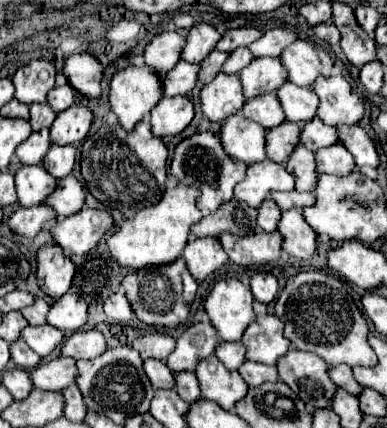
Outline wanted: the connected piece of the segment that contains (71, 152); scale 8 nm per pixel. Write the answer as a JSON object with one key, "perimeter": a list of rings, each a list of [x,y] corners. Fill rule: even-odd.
{"perimeter":[[[54,146],[46,152],[44,160],[42,160],[42,166],[54,176],[54,178],[62,178],[66,174],[70,174],[72,166],[74,166],[74,160],[76,160],[76,148],[74,146]]]}

